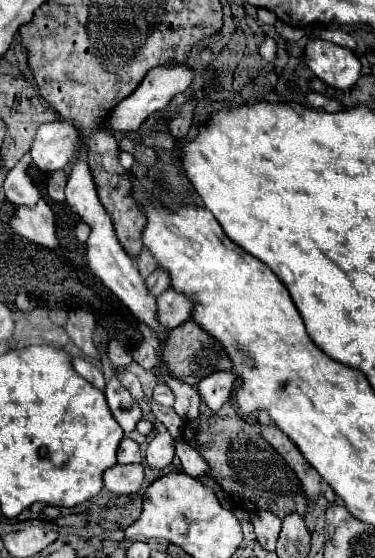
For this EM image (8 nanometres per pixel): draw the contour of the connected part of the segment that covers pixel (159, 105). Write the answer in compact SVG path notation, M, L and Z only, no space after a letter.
M170 65L170 67L156 67L150 71L150 75L146 75L146 79L138 85L138 89L128 95L126 99L122 99L122 103L118 103L118 107L114 107L114 111L110 111L110 115L106 115L106 123L102 123L106 127L106 131L136 131L140 127L140 123L154 111L164 109L170 99L180 93L186 91L192 83L192 71L186 69L184 65Z

